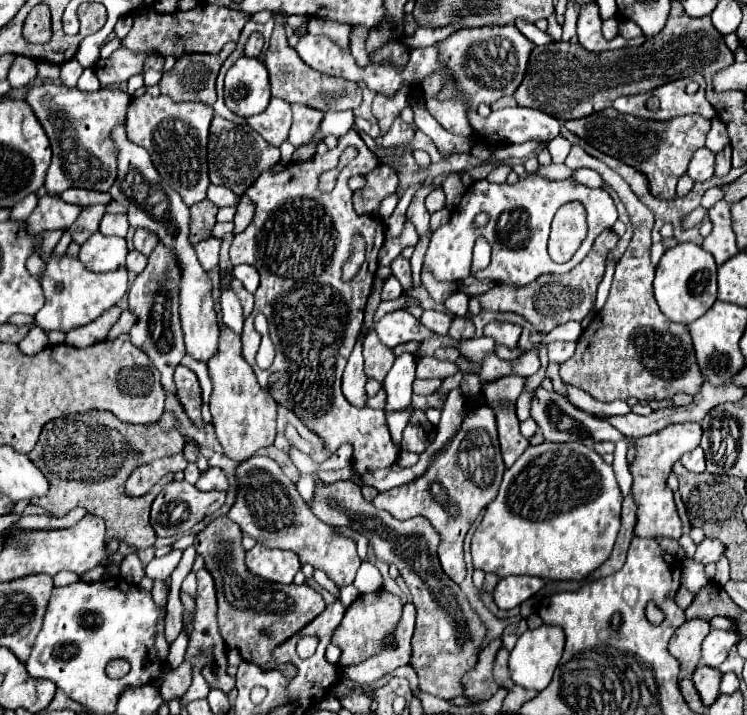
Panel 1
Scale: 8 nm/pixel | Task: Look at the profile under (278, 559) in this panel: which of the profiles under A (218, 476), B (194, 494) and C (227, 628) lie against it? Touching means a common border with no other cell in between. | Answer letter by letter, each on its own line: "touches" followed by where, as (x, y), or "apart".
A: apart
B: apart
C: touches (261, 576)

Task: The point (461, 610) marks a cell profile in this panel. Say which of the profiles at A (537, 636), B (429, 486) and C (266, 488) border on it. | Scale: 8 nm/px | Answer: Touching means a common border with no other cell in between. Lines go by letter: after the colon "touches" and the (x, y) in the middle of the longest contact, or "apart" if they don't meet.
A: apart
B: touches (432, 526)
C: touches (318, 517)

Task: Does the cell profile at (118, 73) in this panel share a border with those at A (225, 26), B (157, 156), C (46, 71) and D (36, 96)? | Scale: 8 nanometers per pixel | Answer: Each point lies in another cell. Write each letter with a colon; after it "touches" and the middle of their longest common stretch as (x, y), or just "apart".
A: touches (134, 52)
B: apart
C: apart
D: touches (108, 86)

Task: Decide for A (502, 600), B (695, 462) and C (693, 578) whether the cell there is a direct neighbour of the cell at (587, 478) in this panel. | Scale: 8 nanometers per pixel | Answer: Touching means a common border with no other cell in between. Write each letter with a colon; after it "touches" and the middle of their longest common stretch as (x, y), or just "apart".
A: touches (523, 574)
B: apart
C: apart

